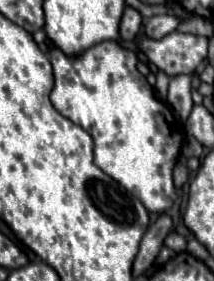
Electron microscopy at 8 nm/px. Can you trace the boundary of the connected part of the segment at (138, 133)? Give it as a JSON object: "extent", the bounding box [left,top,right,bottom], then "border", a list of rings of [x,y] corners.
{"extent":[51,40,183,212],"border":[[[109,40],[97,46],[87,48],[83,54],[67,56],[63,50],[55,48],[51,52],[55,86],[51,90],[51,104],[71,122],[79,124],[93,138],[93,160],[95,164],[113,180],[117,180],[125,190],[135,194],[149,212],[165,212],[175,202],[175,186],[173,186],[173,166],[177,162],[183,134],[171,110],[153,96],[153,88],[145,80],[143,74],[137,72],[137,54],[121,48],[119,42]]]}

